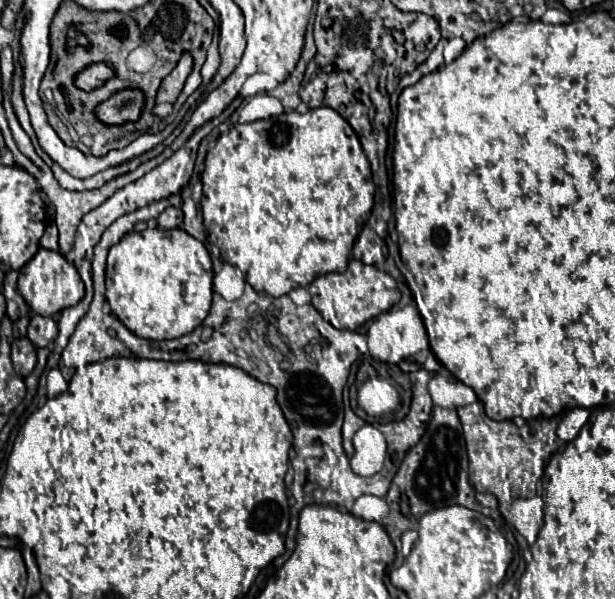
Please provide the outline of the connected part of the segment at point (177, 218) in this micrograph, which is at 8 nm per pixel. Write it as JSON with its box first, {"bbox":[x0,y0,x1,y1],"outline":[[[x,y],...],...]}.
{"bbox":[157,206,183,230],"outline":[[[169,206],[169,208],[165,208],[165,210],[159,214],[157,222],[159,222],[159,226],[161,226],[161,228],[165,228],[165,230],[179,228],[179,226],[183,224],[183,212],[181,212],[179,208]]]}

